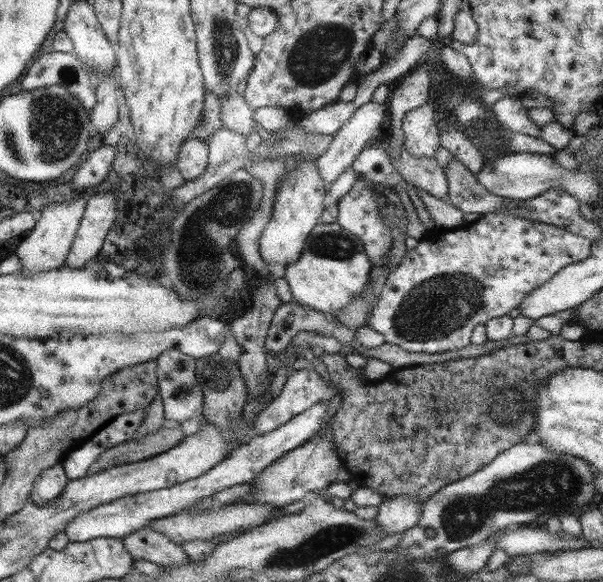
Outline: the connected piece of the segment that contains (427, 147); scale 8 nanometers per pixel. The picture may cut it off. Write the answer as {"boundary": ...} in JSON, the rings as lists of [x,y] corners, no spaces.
{"boundary":[[[429,102],[407,112],[403,118],[404,146],[413,158],[434,158],[440,144],[436,105]]]}

